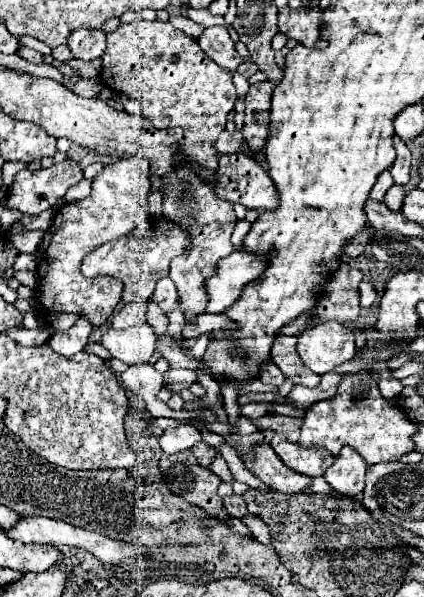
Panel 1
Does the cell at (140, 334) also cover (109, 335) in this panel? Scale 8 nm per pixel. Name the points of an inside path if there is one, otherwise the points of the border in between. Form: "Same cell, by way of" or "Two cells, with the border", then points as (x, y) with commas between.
Same cell, by way of (124, 338)

